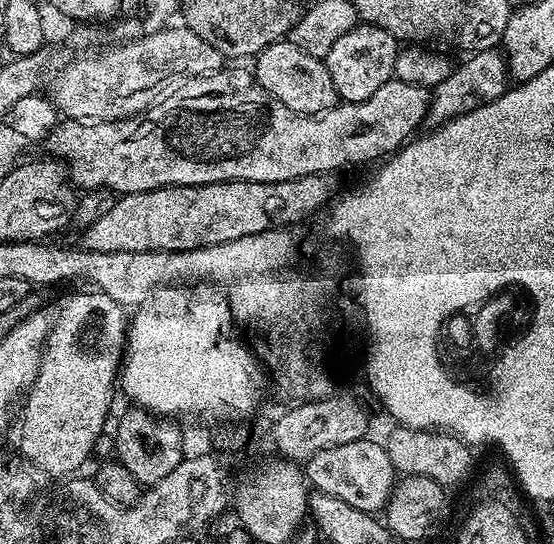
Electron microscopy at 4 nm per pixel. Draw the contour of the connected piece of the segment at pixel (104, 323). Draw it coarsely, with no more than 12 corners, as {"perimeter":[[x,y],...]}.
{"perimeter":[[97,289],[53,316],[22,455],[73,476],[107,430],[128,315]]}

